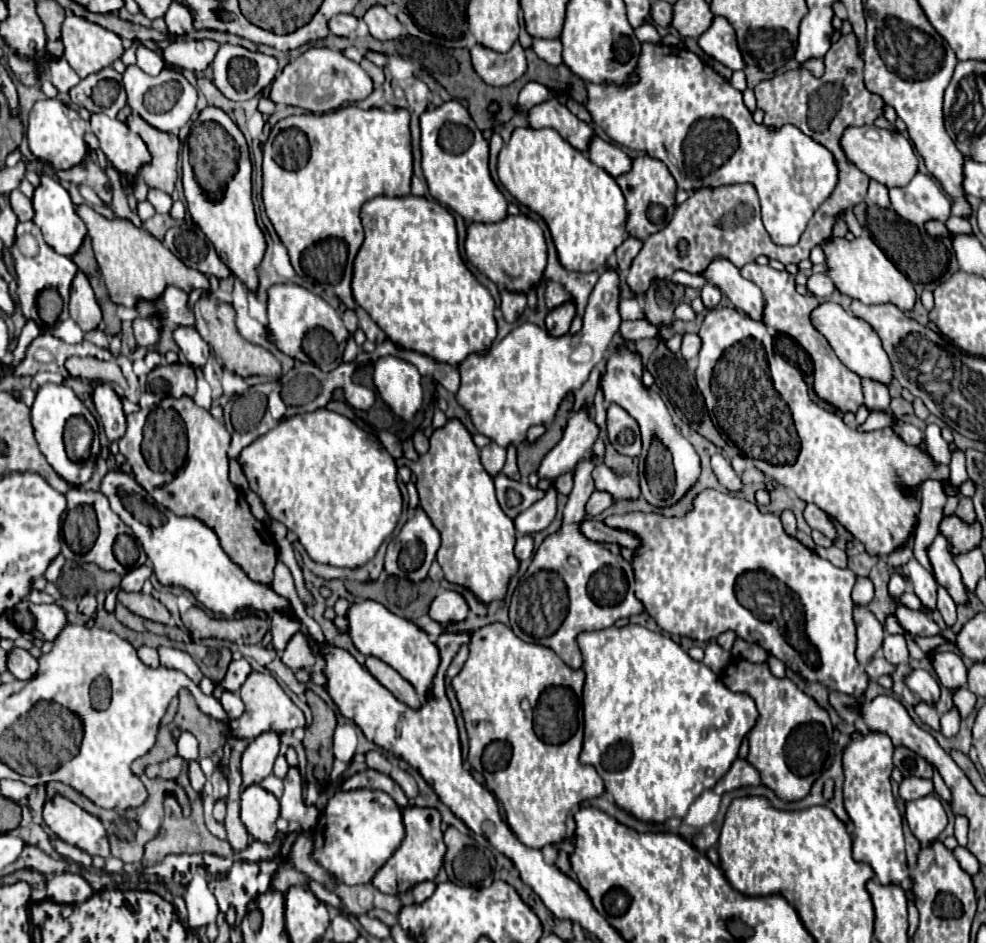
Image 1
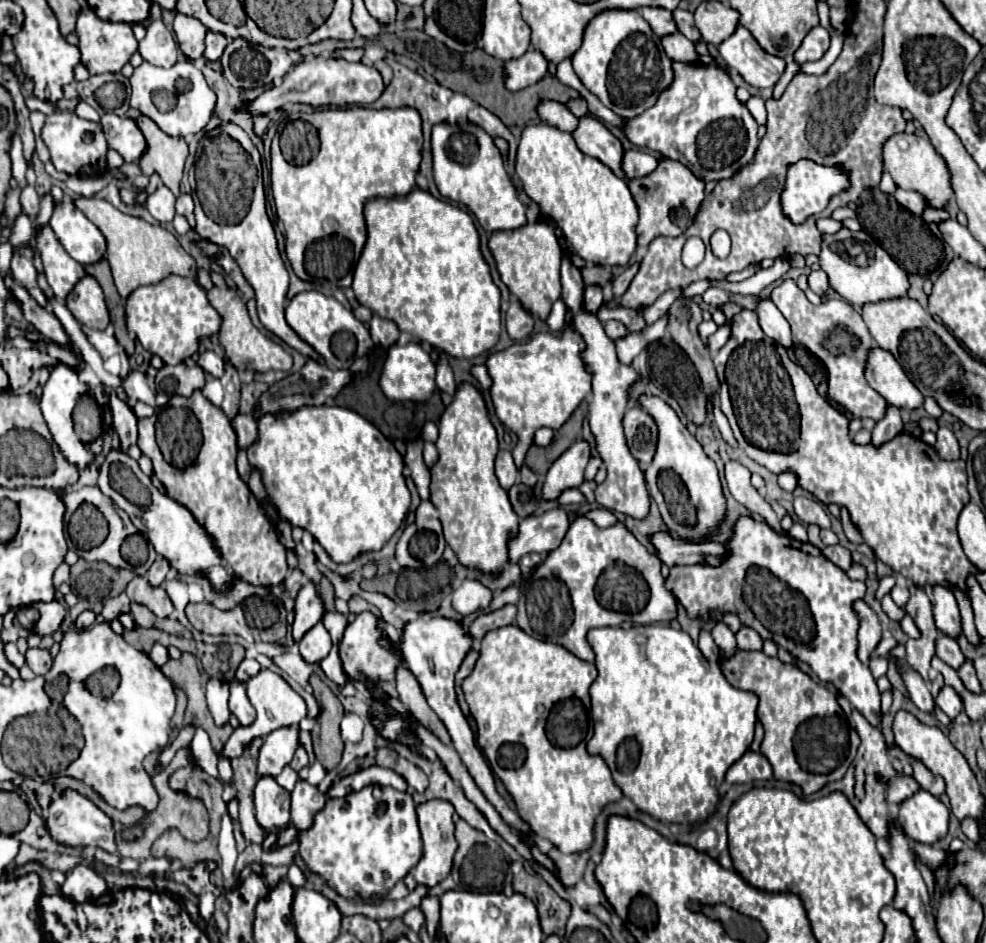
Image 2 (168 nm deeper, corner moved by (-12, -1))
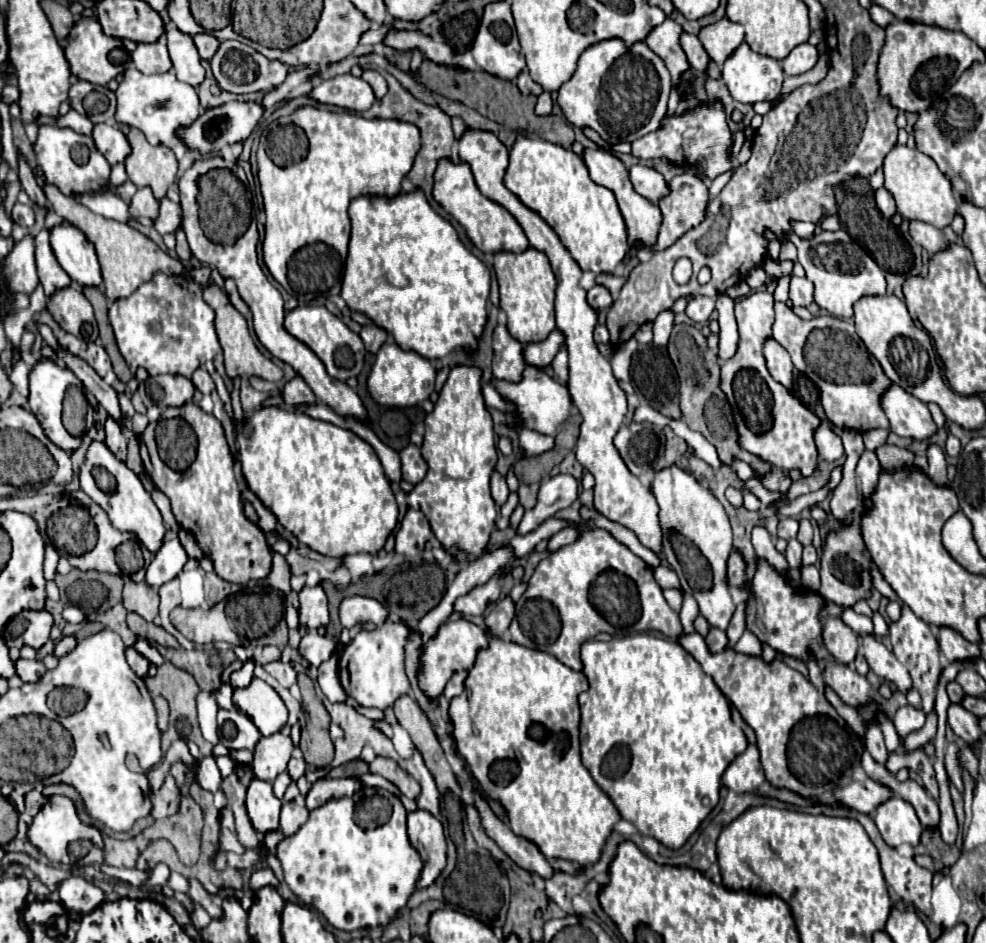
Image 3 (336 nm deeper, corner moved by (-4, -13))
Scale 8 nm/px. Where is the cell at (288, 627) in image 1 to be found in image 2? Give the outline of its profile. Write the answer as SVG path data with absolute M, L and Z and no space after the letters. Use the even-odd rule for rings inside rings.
M308 582L300 590L300 594L296 598L294 612L296 612L296 618L294 618L294 624L292 624L292 636L298 642L312 626L316 626L322 620L322 616L326 612L314 582Z

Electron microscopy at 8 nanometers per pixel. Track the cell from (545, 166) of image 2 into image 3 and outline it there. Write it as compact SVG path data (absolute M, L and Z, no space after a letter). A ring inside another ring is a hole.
M520 136L516 140L514 148L510 150L510 166L506 170L504 184L510 192L514 192L520 198L520 202L524 206L534 210L548 222L548 226L558 234L560 242L566 246L566 250L572 254L572 258L576 260L576 264L582 270L592 270L594 274L614 272L616 266L628 254L630 246L628 246L628 238L626 238L626 224L624 224L624 218L620 214L614 194L608 188L602 188L590 180L582 158L578 154L574 154L572 150L566 150L566 148L552 144L548 140L542 140L542 138Z

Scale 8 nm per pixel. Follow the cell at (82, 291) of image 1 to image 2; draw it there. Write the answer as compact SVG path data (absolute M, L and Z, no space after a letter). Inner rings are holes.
M84 276L76 288L72 288L66 306L82 326L104 330L110 324L102 288L92 276Z

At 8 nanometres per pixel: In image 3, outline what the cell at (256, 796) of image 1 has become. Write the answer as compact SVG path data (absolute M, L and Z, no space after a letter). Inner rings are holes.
M252 780L246 796L246 810L256 832L266 834L280 828L280 800L272 794L272 784L264 780Z

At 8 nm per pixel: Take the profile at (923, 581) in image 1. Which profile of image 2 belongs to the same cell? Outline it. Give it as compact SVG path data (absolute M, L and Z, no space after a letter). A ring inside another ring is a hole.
M934 586L934 618L936 628L944 636L958 638L962 634L962 618L954 594L944 586Z

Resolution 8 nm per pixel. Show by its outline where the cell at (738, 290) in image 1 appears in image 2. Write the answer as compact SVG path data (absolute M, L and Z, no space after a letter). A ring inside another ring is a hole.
M770 298L760 300L758 308L756 308L758 316L760 316L760 326L764 330L766 336L774 338L776 344L784 346L784 348L792 348L792 332L790 332L790 324L788 320L780 314L780 310L772 304Z

